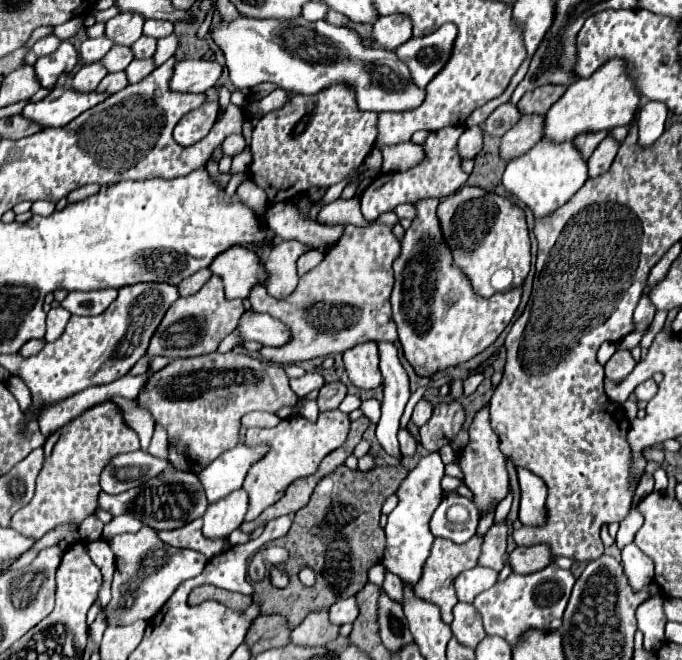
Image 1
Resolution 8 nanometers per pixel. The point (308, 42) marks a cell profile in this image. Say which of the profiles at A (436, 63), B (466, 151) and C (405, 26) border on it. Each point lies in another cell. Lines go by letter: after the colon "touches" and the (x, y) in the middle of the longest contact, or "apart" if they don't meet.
A: touches (408, 70)
B: apart
C: touches (384, 48)

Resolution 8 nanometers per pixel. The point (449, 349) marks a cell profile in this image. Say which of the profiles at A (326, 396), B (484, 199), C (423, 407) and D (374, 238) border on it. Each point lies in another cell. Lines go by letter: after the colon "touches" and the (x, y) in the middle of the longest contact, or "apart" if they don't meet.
A: apart
B: touches (452, 256)
C: apart
D: touches (391, 292)

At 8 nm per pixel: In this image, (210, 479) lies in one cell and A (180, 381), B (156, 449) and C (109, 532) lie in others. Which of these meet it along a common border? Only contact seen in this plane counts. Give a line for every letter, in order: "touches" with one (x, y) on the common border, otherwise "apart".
A: touches (221, 454)
B: apart
C: apart

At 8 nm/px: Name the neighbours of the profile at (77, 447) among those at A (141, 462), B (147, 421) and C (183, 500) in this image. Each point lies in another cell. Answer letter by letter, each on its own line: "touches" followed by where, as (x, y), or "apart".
A: touches (109, 463)
B: touches (125, 422)
C: touches (97, 499)

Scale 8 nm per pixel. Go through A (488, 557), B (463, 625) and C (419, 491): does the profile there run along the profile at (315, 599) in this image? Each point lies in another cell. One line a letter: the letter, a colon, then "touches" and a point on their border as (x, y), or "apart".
A: apart
B: apart
C: touches (384, 547)

